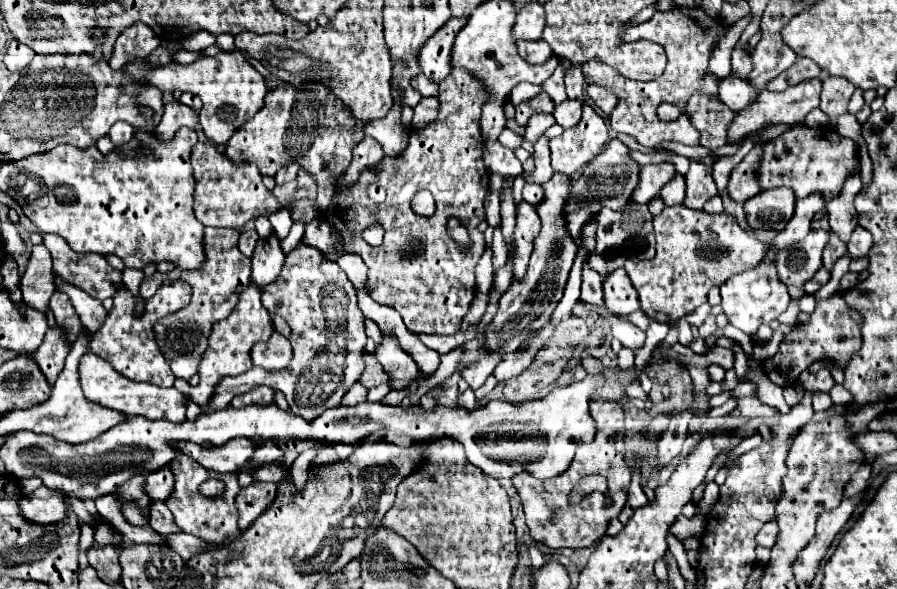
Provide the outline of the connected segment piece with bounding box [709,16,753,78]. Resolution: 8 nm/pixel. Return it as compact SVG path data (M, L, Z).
M745 16L737 24L733 24L731 30L727 32L727 36L723 36L721 42L717 44L717 48L713 50L713 56L709 60L709 72L715 74L717 78L727 78L731 74L731 50L737 44L745 26L751 22L751 18L753 16Z

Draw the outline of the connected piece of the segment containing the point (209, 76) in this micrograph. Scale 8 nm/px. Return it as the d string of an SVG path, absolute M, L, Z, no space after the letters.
M219 52L215 56L203 56L191 64L157 64L153 66L149 62L149 56L129 56L129 62L123 64L123 74L131 76L135 80L147 80L149 86L159 90L181 90L181 92L197 92L197 96L203 102L203 108L199 112L201 128L209 142L213 144L225 144L231 134L241 128L247 120L251 120L261 108L263 98L267 94L265 78L245 60L243 52Z

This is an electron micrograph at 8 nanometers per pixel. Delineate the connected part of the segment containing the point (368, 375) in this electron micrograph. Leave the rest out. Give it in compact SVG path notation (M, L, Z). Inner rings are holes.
M363 352L363 360L365 360L365 370L361 374L361 378L357 380L363 386L379 386L383 382L387 382L389 376L385 376L383 366L379 364L379 360L371 354L371 352Z

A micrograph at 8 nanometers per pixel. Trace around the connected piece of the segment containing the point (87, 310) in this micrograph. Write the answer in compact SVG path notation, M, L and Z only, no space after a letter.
M53 274L53 284L55 284L57 290L61 290L69 296L69 300L71 300L73 308L77 310L77 316L81 318L85 328L95 332L103 324L103 318L107 316L107 310L101 306L101 302L97 298L91 298L87 292L79 290L77 286L71 286L67 280L59 278L57 274Z

